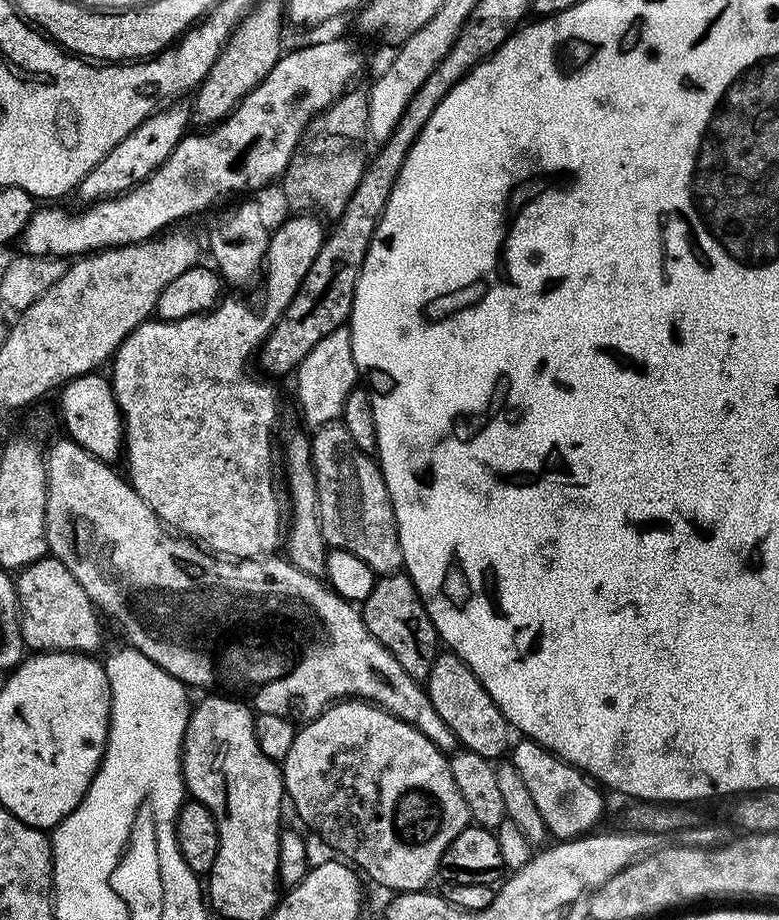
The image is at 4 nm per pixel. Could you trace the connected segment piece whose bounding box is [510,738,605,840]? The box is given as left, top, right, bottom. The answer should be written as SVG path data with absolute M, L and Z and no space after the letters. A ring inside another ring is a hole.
M527 738L517 741L510 752L510 763L518 770L518 774L522 774L522 782L526 782L526 787L530 789L534 806L538 806L538 814L542 814L549 833L560 840L591 833L604 812L605 793L580 769L573 768L541 744L535 744Z

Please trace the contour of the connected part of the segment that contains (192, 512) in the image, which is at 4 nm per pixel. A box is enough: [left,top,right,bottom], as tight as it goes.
[110,214,326,560]

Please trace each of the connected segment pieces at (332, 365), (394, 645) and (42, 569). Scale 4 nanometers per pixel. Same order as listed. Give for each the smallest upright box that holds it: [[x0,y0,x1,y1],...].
[[294,326,358,426],[362,574,438,681],[14,556,102,653]]

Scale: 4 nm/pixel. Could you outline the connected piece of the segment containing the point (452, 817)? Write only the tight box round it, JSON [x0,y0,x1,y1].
[282,698,470,893]

